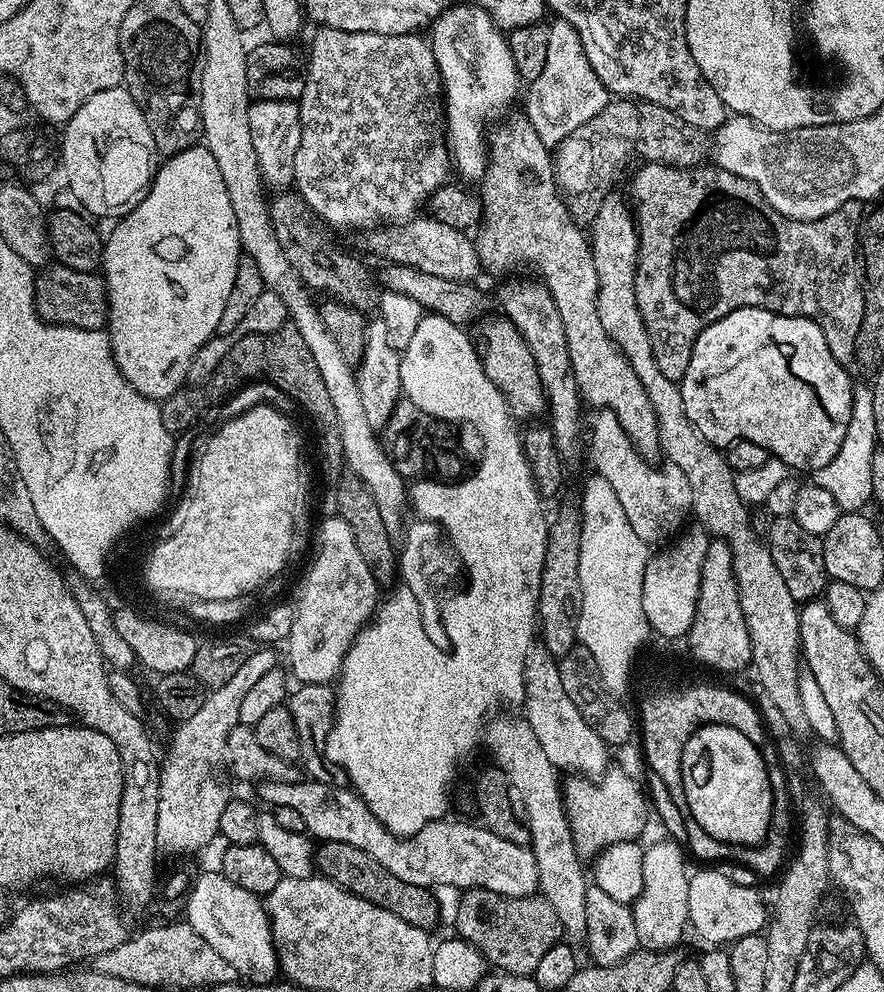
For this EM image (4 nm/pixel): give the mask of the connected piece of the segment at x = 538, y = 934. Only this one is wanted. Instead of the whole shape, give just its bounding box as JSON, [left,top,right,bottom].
[456,888,565,976]

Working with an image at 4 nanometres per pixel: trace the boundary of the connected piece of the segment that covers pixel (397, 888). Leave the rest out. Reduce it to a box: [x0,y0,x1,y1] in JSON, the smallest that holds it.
[315,841,440,930]

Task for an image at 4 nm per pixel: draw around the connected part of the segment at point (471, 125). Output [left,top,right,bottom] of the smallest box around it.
[431,2,522,182]

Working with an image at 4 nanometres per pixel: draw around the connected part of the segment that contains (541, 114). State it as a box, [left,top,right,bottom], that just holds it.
[522,18,610,146]

